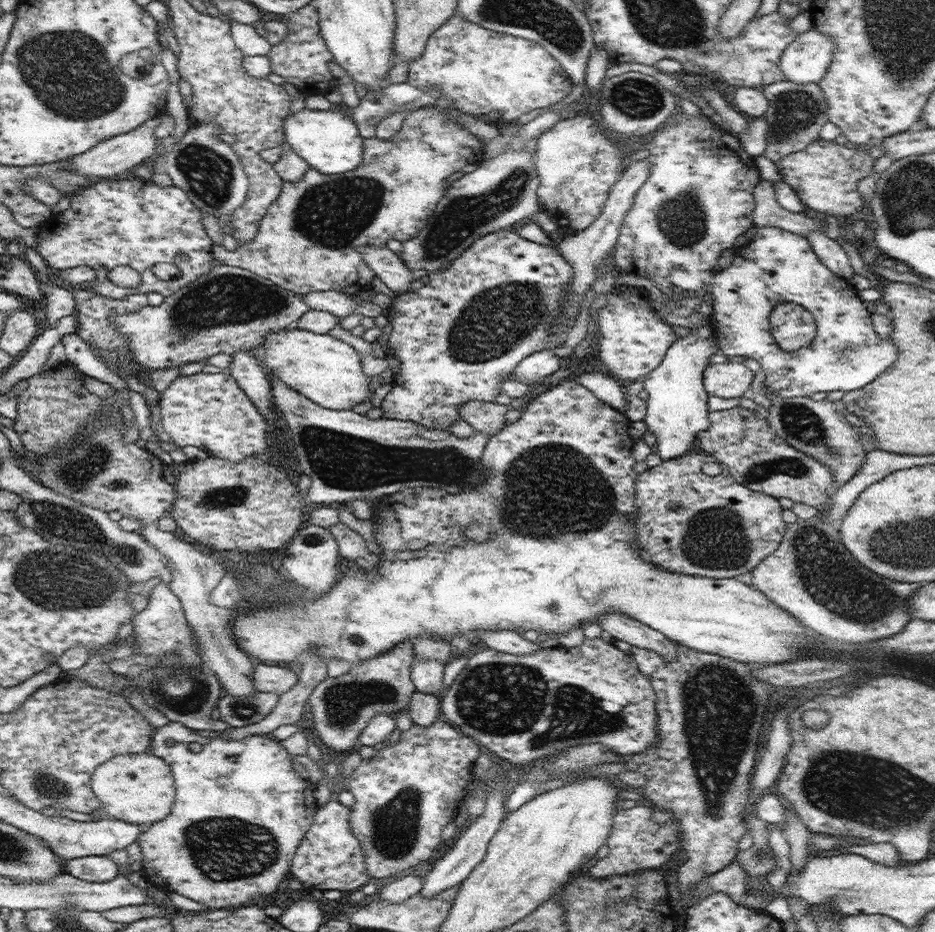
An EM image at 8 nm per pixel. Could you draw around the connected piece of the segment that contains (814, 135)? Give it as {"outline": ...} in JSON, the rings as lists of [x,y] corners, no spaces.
{"outline":[[[785,79],[768,84],[761,90],[769,101],[767,112],[764,115],[769,127],[763,155],[778,164],[778,160],[786,157],[788,153],[800,152],[811,142],[819,139],[822,125],[829,120],[828,106],[824,92],[818,83],[794,84]]]}

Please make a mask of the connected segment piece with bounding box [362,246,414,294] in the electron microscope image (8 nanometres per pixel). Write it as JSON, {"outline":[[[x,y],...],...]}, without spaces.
{"outline":[[[364,246],[363,259],[388,288],[395,293],[408,292],[414,281],[412,271],[386,246]]]}

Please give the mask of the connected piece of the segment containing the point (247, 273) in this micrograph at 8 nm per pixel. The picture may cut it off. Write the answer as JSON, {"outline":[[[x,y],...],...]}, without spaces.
{"outline":[[[228,264],[217,265],[180,289],[164,297],[158,306],[144,306],[132,313],[118,313],[111,318],[111,324],[120,334],[128,338],[128,348],[136,361],[148,368],[167,369],[182,367],[188,362],[196,362],[209,358],[214,354],[232,354],[236,351],[251,352],[261,346],[264,338],[276,330],[292,330],[297,321],[310,308],[302,296],[292,290],[280,287],[267,278],[254,274],[251,270]]]}

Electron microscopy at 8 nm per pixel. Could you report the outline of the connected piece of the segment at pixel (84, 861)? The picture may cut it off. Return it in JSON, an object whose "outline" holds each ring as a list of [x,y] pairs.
{"outline":[[[86,856],[64,862],[65,872],[90,882],[106,882],[118,875],[118,864],[106,856]]]}

